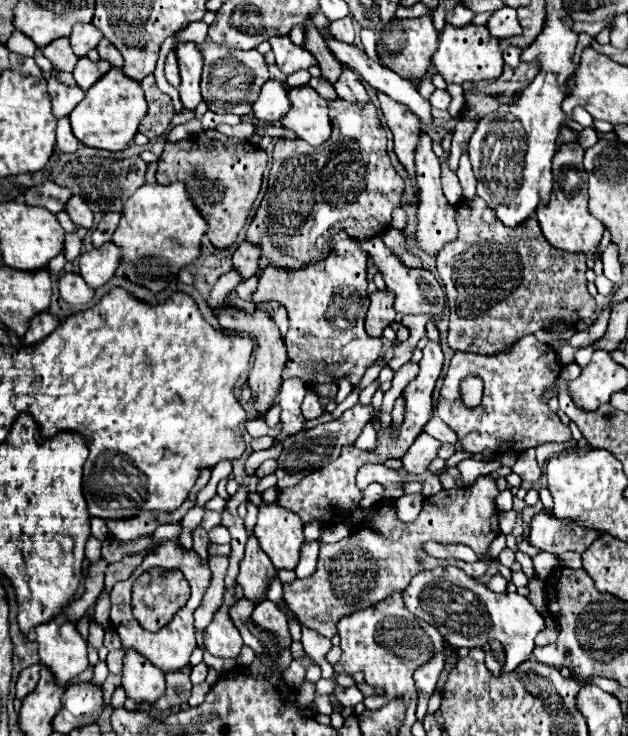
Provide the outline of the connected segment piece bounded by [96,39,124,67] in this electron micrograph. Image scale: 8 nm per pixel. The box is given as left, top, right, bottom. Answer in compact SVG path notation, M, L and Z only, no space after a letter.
M100 39L100 43L98 43L96 51L98 51L100 59L108 61L112 67L120 67L120 65L124 63L124 59L120 57L120 51L118 51L118 49L108 41L108 39Z

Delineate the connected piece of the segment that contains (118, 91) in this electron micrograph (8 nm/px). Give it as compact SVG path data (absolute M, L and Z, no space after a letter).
M110 69L98 83L92 85L92 89L86 91L86 97L76 105L76 109L70 113L70 125L74 137L94 149L104 151L124 151L130 147L134 135L138 133L138 125L146 113L148 105L144 101L144 93L140 89L140 83L128 81L120 69Z

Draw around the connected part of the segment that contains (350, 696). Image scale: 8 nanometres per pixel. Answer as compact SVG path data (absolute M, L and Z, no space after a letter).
M337 684L333 694L344 707L354 707L364 699L364 696L357 685L343 688Z

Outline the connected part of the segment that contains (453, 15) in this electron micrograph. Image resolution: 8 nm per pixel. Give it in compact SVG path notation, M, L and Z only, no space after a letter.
M456 5L448 15L446 15L446 23L450 25L456 25L456 27L462 27L462 25L468 25L472 21L474 13L468 13L468 9L464 9L462 5Z

